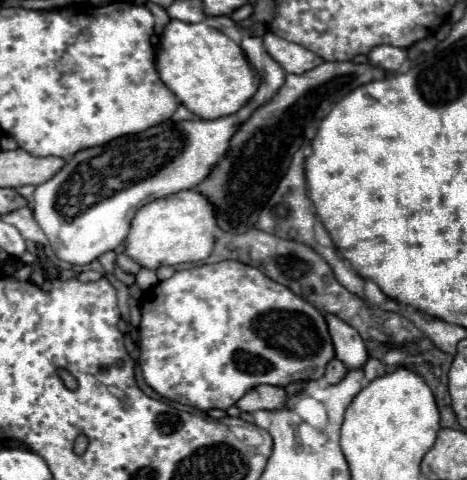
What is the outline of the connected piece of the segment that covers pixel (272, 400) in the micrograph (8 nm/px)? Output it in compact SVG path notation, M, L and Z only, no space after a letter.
M261 384L251 388L235 406L243 412L257 412L257 410L277 410L285 404L285 390L271 384Z

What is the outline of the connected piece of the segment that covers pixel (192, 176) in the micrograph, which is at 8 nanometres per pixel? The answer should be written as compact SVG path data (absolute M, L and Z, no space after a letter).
M245 32L241 48L261 74L261 86L251 102L239 112L217 120L197 118L187 122L163 122L147 128L145 132L115 138L105 146L81 150L71 156L51 180L35 188L35 220L47 234L51 248L61 260L71 262L73 266L85 266L101 254L115 250L127 238L129 224L139 208L157 198L197 188L225 158L237 128L259 106L265 106L275 96L287 76L283 66L265 50L263 36Z

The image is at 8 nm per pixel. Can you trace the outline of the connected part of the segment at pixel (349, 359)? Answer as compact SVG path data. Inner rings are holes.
M323 312L325 320L329 324L329 334L335 346L335 356L347 366L347 368L361 368L367 360L367 350L365 344L361 342L359 332L345 324L341 318L337 318L335 314Z

